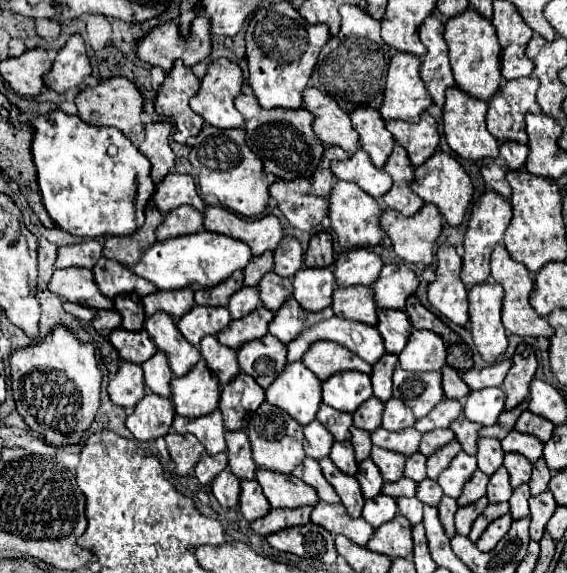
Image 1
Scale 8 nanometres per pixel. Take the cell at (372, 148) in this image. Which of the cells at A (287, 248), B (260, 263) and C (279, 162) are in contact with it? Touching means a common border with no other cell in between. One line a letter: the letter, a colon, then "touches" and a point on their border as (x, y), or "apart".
A: apart
B: apart
C: apart

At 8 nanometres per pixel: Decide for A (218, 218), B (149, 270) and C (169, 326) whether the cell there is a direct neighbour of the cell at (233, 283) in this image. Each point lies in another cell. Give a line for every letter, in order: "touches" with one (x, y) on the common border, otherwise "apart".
A: apart
B: touches (220, 282)
C: apart

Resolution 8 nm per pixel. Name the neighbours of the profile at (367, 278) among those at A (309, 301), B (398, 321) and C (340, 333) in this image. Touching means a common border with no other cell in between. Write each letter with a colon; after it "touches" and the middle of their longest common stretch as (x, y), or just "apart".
A: touches (334, 277)
B: apart
C: apart

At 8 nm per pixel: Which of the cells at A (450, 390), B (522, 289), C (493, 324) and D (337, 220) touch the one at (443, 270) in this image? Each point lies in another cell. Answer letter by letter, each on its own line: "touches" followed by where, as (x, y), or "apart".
A: apart
B: apart
C: touches (467, 307)
D: apart

